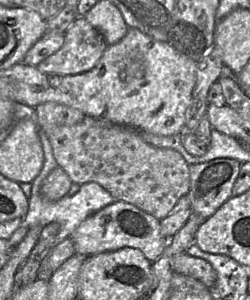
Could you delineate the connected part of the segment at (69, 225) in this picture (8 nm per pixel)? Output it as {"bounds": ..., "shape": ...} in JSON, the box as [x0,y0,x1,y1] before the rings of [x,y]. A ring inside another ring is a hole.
{"bounds":[24,129,117,246],"shape":[[[40,129],[39,136],[44,153],[44,164],[40,174],[33,182],[31,182],[32,192],[31,197],[29,198],[29,210],[24,217],[24,224],[27,225],[28,229],[31,229],[34,226],[42,226],[44,228],[50,223],[58,223],[60,226],[60,230],[54,240],[54,246],[56,246],[64,240],[70,238],[72,233],[85,219],[103,209],[104,207],[114,203],[117,199],[98,183],[87,182],[81,184],[80,190],[78,190],[78,192],[73,196],[65,195],[60,200],[54,202],[46,200],[41,195],[41,186],[49,173],[59,166],[53,155],[53,150],[46,134]]]}

